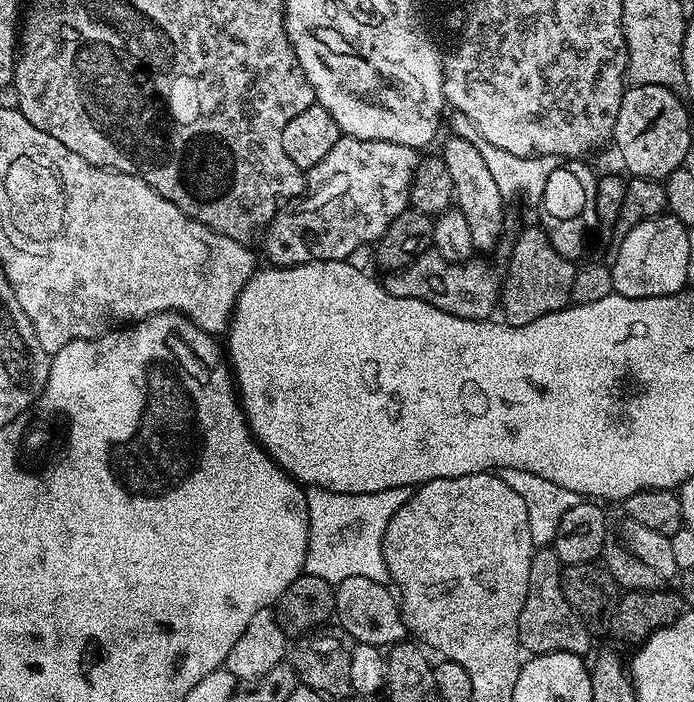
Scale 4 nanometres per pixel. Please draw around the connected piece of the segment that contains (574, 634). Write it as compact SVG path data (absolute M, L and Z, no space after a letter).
M537 547L530 562L530 582L522 614L518 618L518 638L525 653L541 656L551 652L565 652L575 656L587 657L592 648L593 633L580 619L563 597L560 589L562 565L558 554L551 548Z

